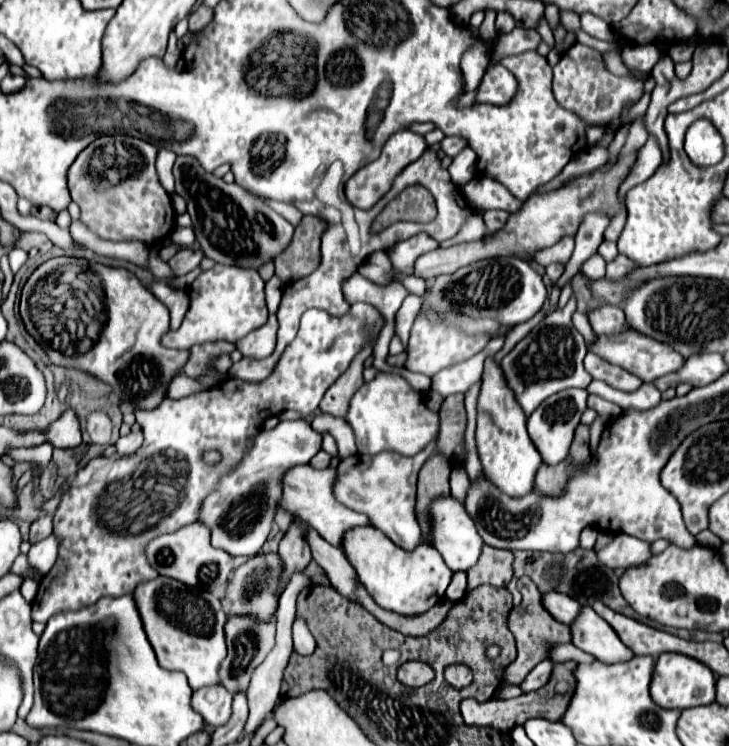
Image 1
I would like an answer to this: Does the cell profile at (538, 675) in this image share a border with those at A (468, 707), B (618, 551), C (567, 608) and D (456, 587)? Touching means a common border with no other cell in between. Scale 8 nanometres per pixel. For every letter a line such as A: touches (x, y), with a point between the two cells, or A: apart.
A: touches (542, 686)
B: apart
C: apart
D: apart

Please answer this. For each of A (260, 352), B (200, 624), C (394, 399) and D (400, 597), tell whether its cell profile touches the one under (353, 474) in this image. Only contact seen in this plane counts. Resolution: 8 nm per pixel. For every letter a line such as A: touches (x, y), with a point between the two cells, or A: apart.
A: apart
B: apart
C: touches (397, 452)
D: touches (393, 541)

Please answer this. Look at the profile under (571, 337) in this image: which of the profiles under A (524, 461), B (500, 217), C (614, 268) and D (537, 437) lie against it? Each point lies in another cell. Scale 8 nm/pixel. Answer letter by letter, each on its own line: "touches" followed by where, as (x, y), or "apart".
A: touches (512, 390)
B: apart
C: apart
D: touches (557, 393)

